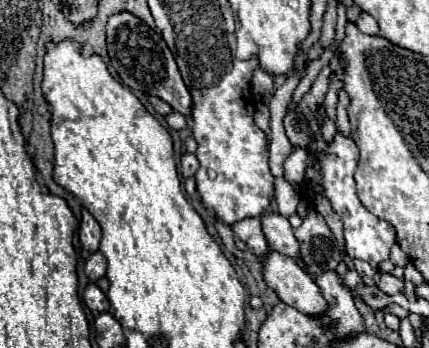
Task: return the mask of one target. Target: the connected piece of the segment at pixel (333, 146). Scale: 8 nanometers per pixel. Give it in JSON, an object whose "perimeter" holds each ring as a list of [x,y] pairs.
{"perimeter":[[[336,133],[334,141],[326,143],[320,137],[310,147],[310,151],[316,151],[316,149],[324,149],[324,159],[318,165],[318,169],[322,171],[322,185],[324,185],[326,197],[330,199],[334,211],[344,221],[344,241],[346,241],[346,247],[348,247],[348,255],[352,255],[354,259],[368,261],[372,267],[378,267],[380,261],[388,259],[390,247],[396,243],[396,231],[388,221],[382,221],[376,215],[372,215],[360,203],[360,199],[356,195],[354,173],[356,173],[356,165],[358,165],[358,151],[356,151],[354,139],[352,137],[342,137],[340,133]]]}

